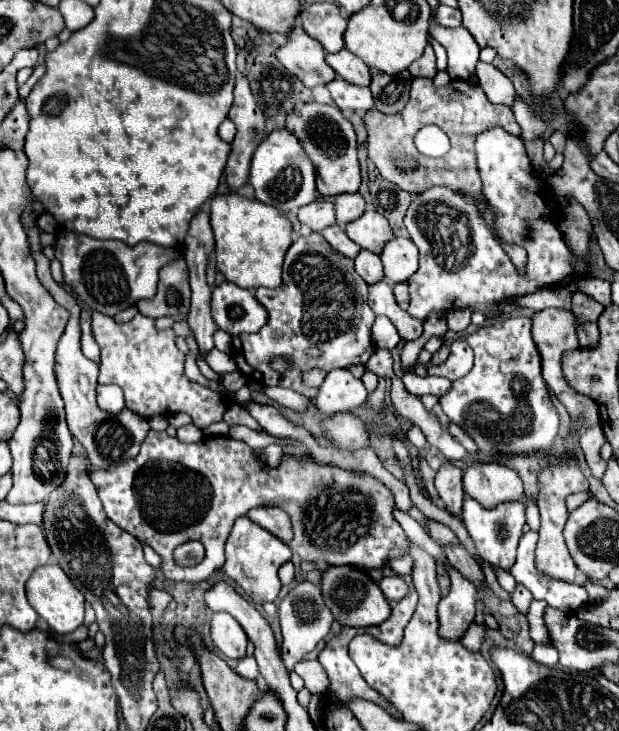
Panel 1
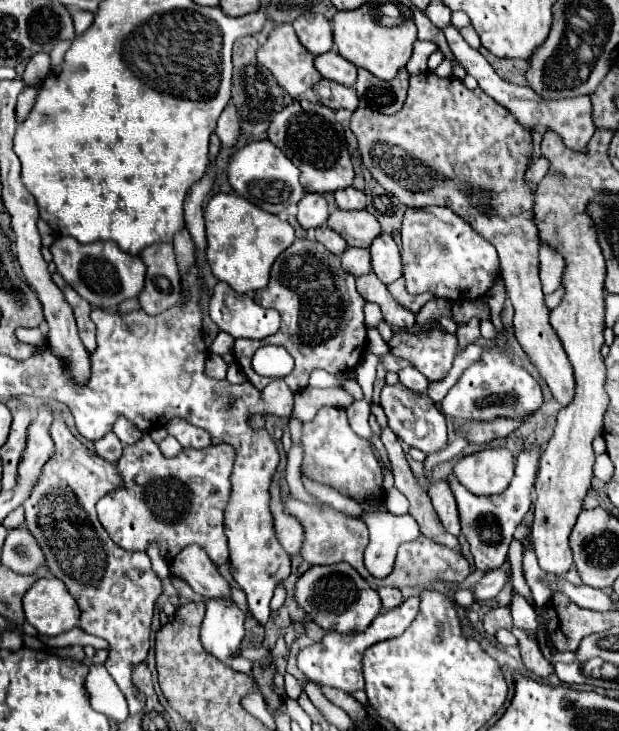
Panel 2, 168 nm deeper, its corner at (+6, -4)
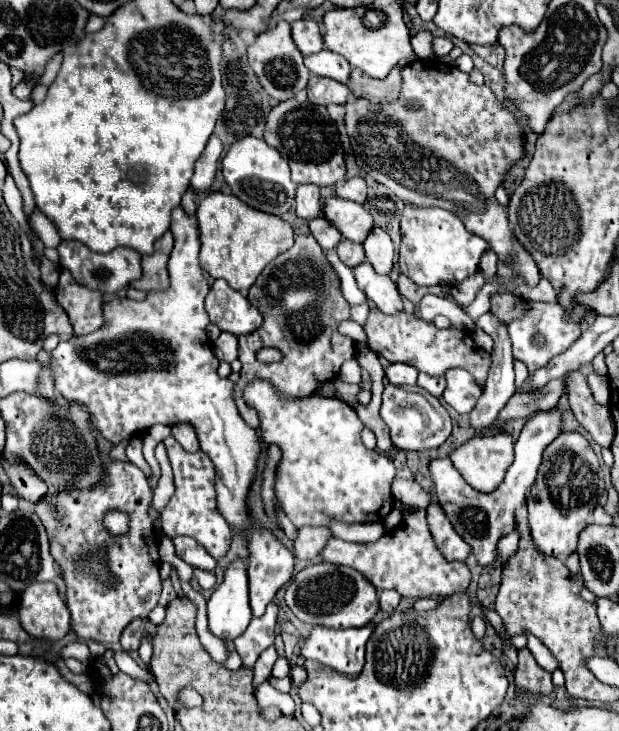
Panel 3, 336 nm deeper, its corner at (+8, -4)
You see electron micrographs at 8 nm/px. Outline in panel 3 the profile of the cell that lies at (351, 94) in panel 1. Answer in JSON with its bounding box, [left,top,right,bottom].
[308,76,350,104]

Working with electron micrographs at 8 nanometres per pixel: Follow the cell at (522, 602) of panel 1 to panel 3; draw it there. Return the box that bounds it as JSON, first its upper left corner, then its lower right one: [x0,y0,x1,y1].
[514,648,554,694]

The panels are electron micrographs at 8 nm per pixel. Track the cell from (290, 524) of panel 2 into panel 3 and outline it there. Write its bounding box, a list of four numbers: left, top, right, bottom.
[294,526,330,560]

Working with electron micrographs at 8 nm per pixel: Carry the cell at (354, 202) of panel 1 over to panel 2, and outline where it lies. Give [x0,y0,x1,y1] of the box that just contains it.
[334,186,366,210]

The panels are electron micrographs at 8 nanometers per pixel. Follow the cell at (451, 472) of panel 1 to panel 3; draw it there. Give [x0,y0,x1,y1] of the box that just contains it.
[426,502,470,560]

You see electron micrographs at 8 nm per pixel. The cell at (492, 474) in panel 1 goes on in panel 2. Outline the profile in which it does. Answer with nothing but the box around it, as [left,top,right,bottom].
[454,448,514,494]

